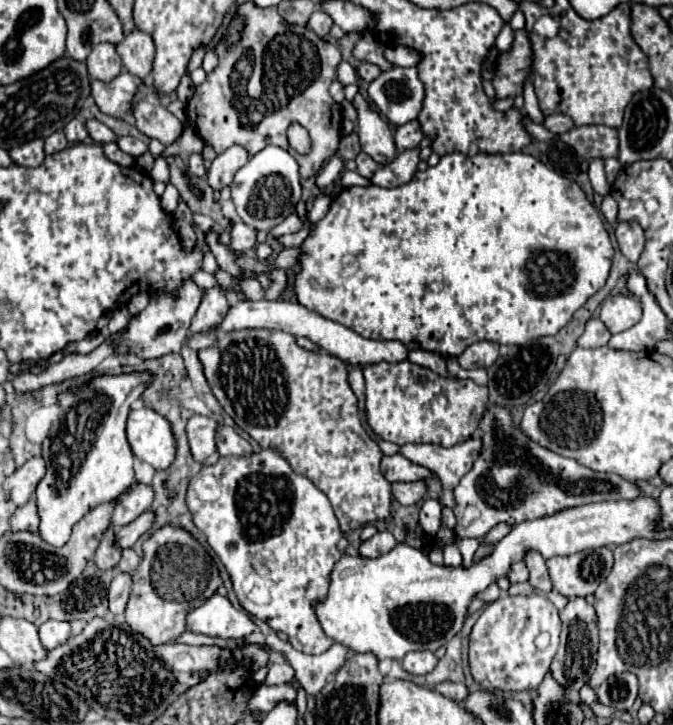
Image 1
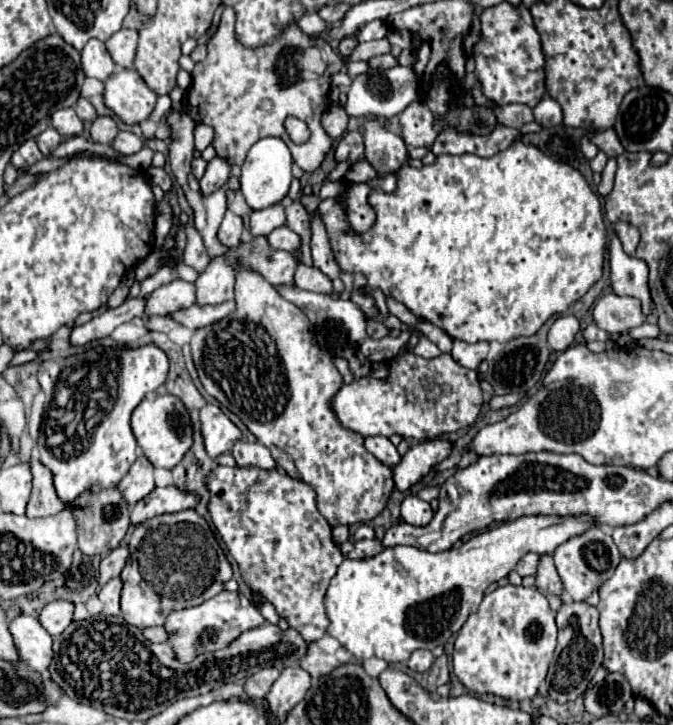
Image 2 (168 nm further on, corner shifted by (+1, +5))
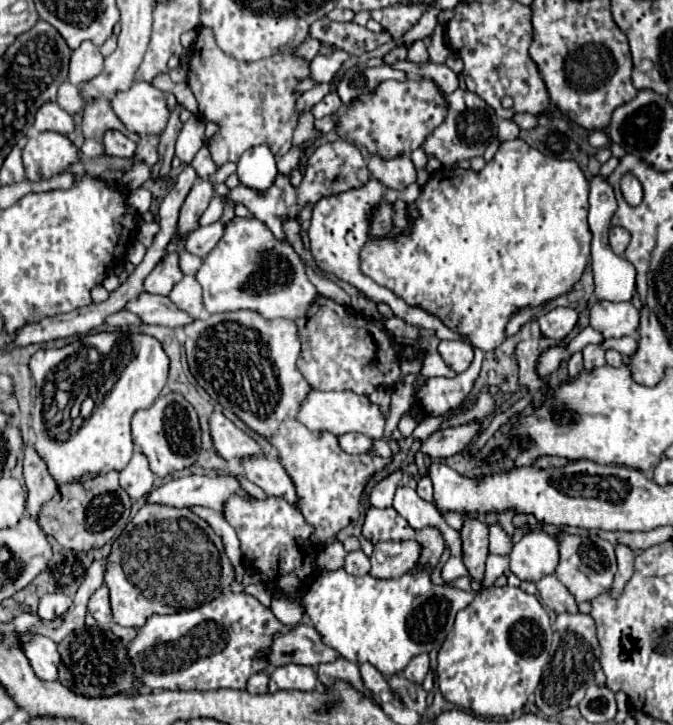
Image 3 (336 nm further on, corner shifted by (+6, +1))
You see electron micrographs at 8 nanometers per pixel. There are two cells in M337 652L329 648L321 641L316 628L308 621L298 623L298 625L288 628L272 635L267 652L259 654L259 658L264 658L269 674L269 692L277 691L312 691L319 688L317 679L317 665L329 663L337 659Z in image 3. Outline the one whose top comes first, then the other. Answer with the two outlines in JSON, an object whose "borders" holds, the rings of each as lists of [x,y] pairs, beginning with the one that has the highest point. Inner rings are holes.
{"borders":[[[[308,621],[272,635],[267,652],[259,654],[264,658],[268,671],[285,665],[304,665],[317,668],[321,663],[337,659],[337,652],[321,641],[316,628]]],[[[285,665],[270,671],[269,692],[277,691],[312,691],[319,688],[317,670],[304,665]]]]}

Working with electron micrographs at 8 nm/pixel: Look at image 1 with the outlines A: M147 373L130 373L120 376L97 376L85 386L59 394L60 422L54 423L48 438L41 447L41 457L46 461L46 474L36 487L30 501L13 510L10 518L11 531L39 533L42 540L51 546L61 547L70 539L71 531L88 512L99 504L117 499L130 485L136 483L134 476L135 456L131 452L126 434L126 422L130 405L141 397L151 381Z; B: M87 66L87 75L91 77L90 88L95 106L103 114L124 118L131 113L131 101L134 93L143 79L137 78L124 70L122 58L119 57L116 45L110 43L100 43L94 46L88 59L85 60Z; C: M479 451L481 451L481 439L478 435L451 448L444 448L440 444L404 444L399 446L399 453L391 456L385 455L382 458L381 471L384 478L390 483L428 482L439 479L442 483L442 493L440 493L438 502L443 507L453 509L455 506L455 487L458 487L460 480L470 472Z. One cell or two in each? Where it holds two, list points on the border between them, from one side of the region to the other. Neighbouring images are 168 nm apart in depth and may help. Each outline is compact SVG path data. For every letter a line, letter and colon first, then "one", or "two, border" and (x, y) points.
A: two, border (34, 496), (37, 516), (39, 518), (39, 532)
B: two, border (124, 70), (108, 81), (91, 79)
C: two, border (398, 453), (401, 453), (411, 461), (424, 465), (436, 478)

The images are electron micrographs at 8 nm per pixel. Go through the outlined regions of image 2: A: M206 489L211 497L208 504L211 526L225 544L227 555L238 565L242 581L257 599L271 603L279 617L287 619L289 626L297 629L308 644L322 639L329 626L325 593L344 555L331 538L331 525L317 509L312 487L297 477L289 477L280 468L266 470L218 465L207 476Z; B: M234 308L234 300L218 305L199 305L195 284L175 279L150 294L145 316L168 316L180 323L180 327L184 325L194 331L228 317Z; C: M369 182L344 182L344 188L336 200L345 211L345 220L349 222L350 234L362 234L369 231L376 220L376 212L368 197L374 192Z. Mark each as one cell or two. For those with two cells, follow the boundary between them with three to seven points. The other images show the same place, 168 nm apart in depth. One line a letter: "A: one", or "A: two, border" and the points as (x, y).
A: one
B: two, border (195, 302), (181, 308), (167, 315)
C: one

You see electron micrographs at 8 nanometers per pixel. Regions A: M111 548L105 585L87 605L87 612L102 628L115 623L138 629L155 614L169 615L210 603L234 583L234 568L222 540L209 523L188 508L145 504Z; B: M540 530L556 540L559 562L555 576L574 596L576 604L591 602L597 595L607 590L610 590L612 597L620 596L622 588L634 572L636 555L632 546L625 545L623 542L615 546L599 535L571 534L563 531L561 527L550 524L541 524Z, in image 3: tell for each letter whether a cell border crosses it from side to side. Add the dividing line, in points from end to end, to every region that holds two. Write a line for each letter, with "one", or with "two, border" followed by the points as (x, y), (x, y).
A: two, border (106, 583), (110, 603), (113, 622)
B: two, border (615, 546), (616, 569), (609, 589)

